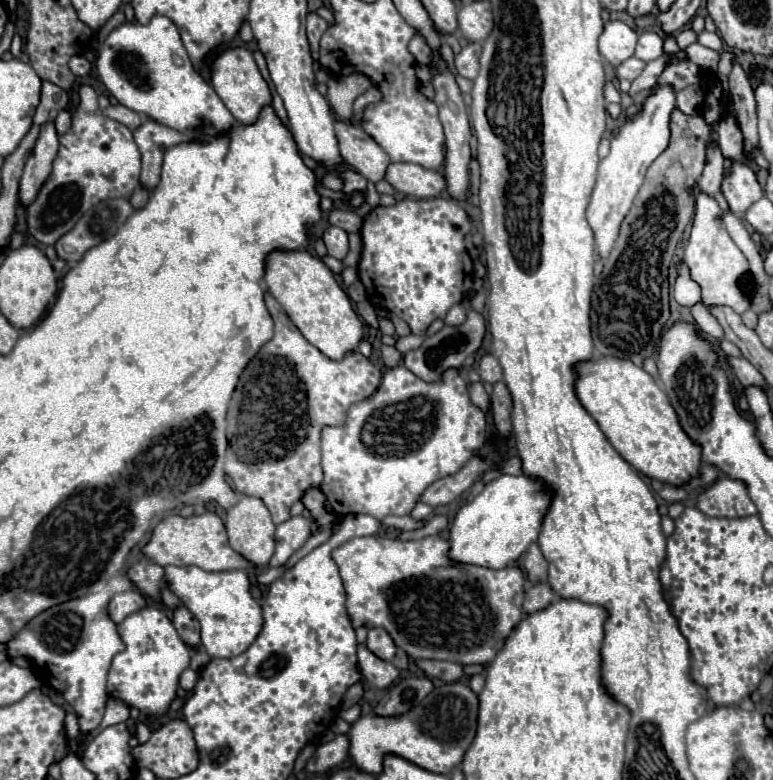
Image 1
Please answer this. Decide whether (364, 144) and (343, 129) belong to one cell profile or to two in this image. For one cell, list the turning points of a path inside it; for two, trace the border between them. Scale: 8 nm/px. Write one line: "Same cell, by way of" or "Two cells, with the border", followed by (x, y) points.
Same cell, by way of (356, 144)

